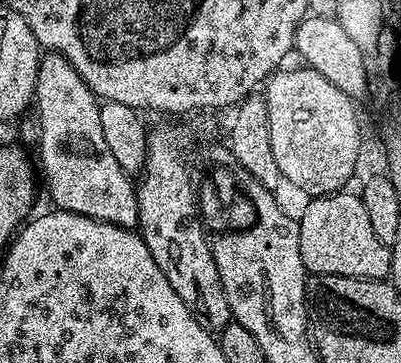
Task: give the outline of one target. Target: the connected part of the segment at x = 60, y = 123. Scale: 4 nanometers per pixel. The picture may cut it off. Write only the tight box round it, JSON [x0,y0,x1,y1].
[34,53,138,228]

